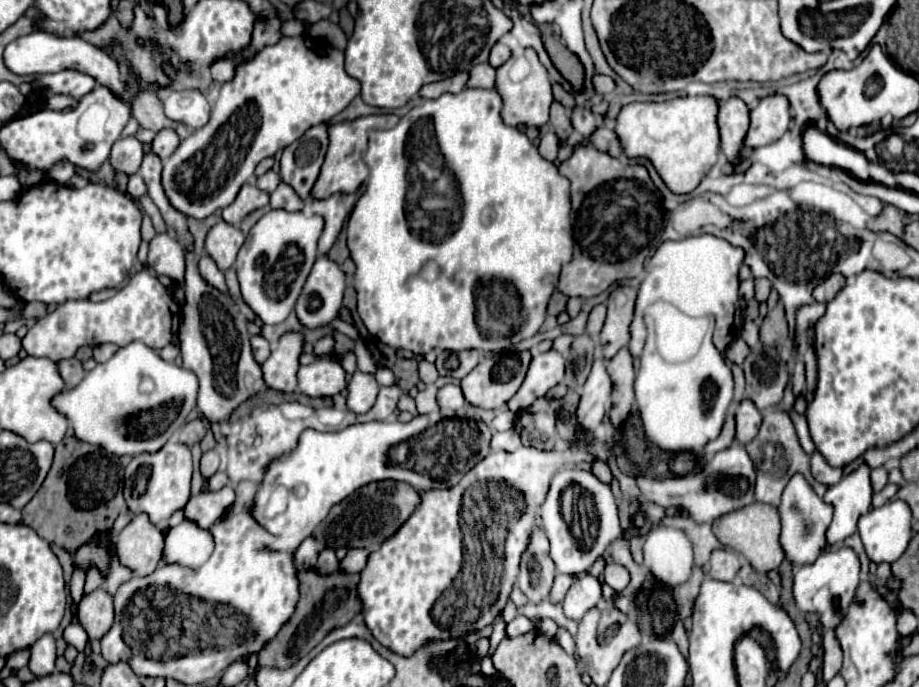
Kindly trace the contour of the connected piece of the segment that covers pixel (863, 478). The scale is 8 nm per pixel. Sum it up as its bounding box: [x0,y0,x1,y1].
[823,464,871,546]

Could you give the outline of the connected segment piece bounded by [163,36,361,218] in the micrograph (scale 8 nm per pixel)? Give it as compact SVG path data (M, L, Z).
M283 36L279 44L263 48L251 62L237 66L237 76L223 84L209 122L163 162L165 194L185 216L215 214L235 200L263 158L293 144L307 128L329 122L349 106L359 88L361 84L345 72L341 50L309 36Z

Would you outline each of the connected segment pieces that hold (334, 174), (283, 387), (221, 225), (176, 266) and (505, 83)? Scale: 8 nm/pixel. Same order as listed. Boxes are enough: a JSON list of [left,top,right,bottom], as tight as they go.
[[313,114,399,198],[261,332,303,392],[205,220,245,272],[147,232,185,282],[495,48,553,128]]

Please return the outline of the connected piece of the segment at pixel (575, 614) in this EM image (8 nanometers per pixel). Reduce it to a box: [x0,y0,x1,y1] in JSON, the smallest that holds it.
[563,576,601,620]

